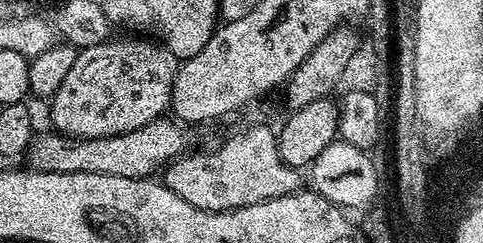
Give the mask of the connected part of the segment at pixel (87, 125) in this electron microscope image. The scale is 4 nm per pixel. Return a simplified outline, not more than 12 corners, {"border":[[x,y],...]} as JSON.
{"border":[[137,35],[82,49],[48,102],[78,139],[166,116],[179,58]]}

